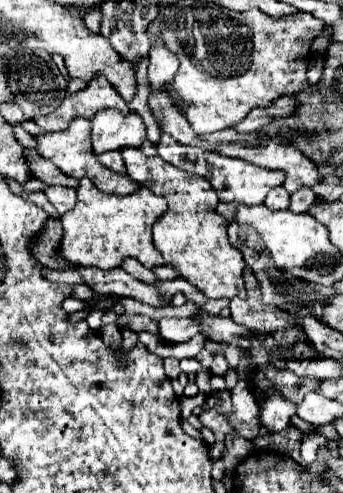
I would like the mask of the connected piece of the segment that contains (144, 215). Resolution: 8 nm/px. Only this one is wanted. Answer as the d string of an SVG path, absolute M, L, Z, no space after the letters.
M82 178L76 188L76 206L62 214L62 240L58 254L76 266L98 266L102 270L118 268L124 258L136 258L146 268L162 266L164 260L152 244L152 224L166 212L168 200L156 196L146 186L130 196L100 192L90 180Z

